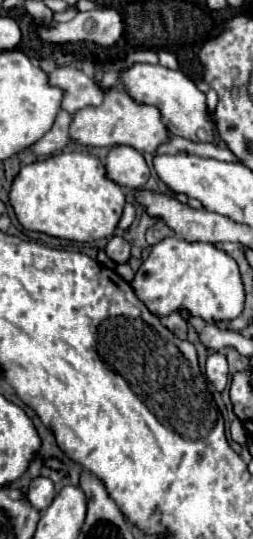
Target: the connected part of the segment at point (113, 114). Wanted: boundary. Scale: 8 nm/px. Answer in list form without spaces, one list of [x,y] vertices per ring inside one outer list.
[[[103,87],[103,91],[105,99],[99,107],[85,107],[73,115],[73,121],[69,125],[69,135],[73,141],[85,147],[129,145],[141,153],[153,153],[161,143],[167,141],[167,129],[157,107],[137,103],[127,95],[127,91],[115,87]]]

